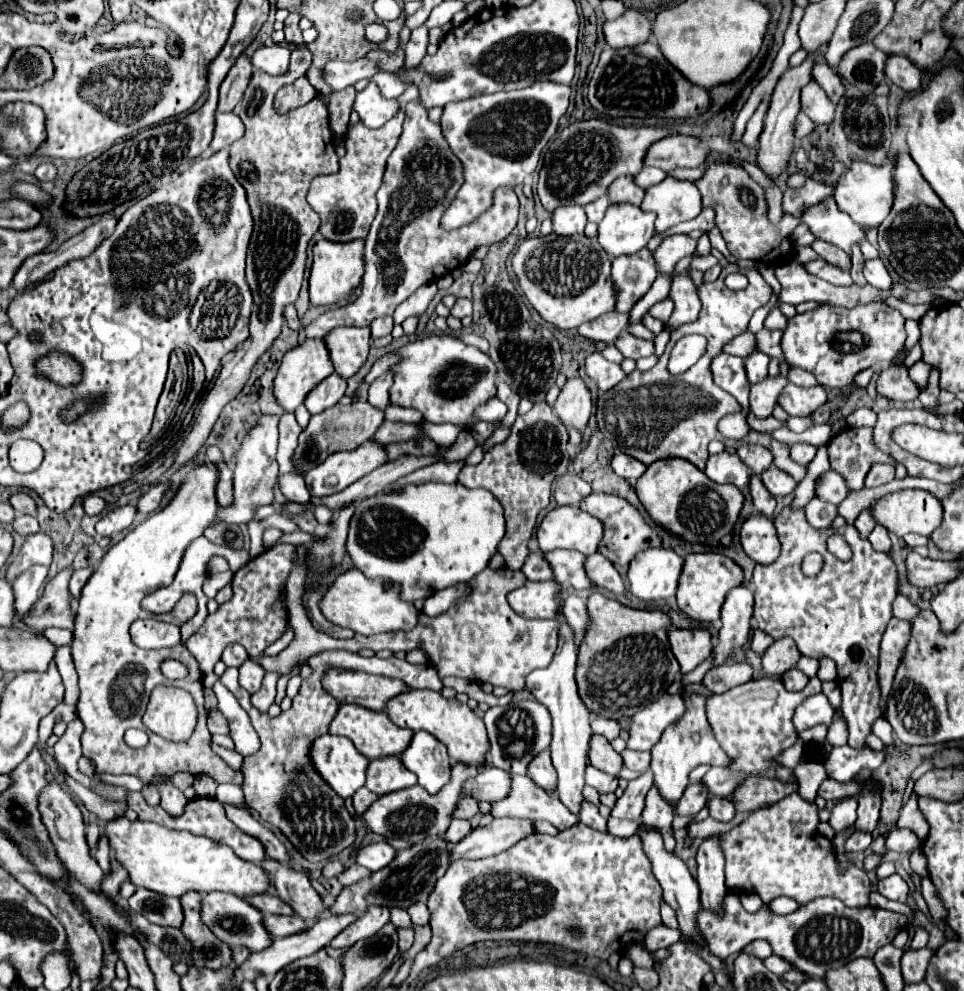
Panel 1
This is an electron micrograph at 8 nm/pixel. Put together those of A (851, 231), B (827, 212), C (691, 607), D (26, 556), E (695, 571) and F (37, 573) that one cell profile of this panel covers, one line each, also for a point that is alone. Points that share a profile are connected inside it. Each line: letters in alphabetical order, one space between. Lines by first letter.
A B
C E
D
F

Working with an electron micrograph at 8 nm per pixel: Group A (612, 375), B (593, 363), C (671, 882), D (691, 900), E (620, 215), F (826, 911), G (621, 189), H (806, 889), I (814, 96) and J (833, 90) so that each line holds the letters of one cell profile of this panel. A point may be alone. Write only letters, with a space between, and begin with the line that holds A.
A B
C D
E
F
G
H
I
J

